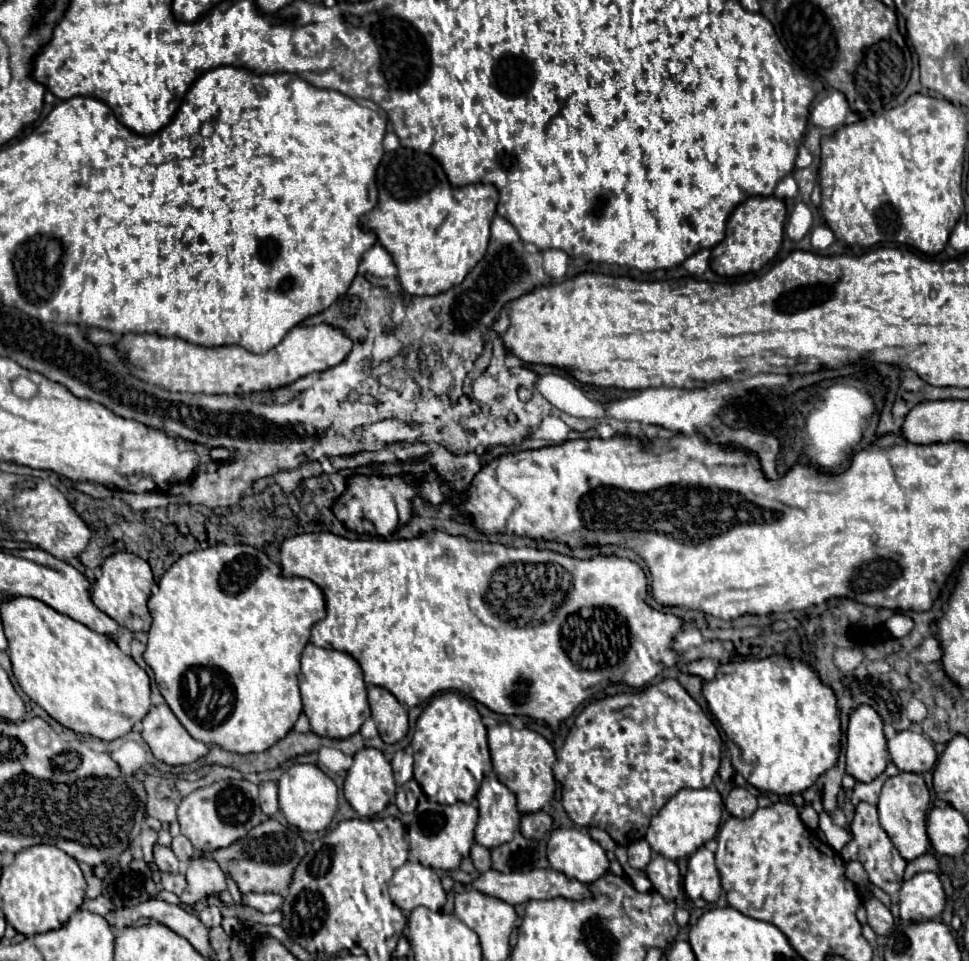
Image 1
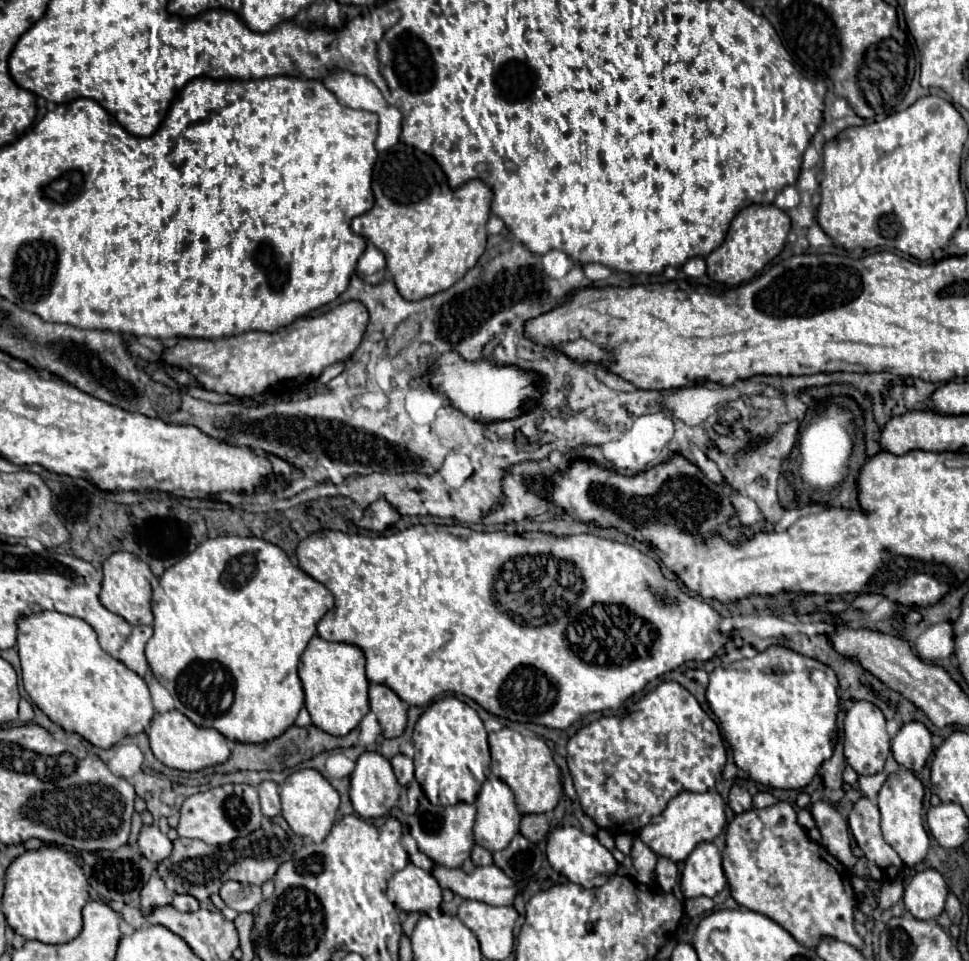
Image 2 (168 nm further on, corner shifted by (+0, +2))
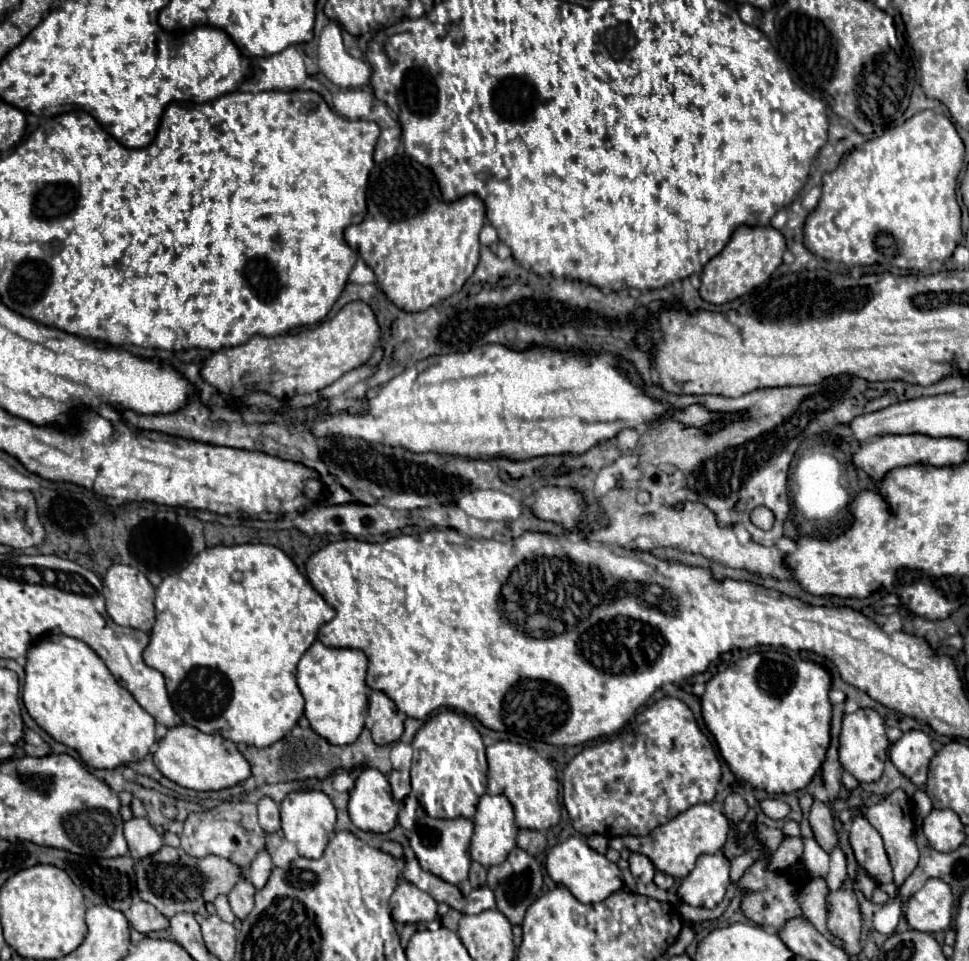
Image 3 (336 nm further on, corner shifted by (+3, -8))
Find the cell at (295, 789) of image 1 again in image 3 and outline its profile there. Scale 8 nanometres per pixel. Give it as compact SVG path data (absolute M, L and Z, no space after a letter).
M317 790L291 792L281 802L281 830L289 842L297 844L297 850L305 858L319 858L329 842L329 834L335 828L335 808L331 800Z

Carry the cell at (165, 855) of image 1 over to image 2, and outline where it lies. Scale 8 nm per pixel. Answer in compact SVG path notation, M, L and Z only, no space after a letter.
M142 826L138 838L140 852L154 864L160 864L172 854L172 842L158 830L158 826Z

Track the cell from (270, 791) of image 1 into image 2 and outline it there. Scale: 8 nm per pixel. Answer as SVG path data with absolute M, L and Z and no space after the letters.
M264 780L258 786L260 792L260 808L266 818L274 818L280 814L280 794L278 794L278 784L272 780Z

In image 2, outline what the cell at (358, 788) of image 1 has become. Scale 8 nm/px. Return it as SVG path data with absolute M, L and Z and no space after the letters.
M364 752L350 776L350 800L358 816L382 818L398 800L400 786L390 762L378 752Z

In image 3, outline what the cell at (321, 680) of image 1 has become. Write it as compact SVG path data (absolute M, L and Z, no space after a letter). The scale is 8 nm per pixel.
M319 640L303 654L297 666L297 684L305 698L305 716L311 728L331 744L351 744L363 730L369 688L365 684L367 656L355 648L331 648Z

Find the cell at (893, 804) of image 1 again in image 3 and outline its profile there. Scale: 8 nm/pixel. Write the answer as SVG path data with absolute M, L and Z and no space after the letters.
M895 790L893 794L885 796L885 800L881 800L875 806L869 806L865 812L865 818L869 820L869 824L881 834L883 842L885 842L885 850L887 856L891 860L893 866L893 874L895 874L895 884L901 886L903 880L915 870L917 862L919 862L919 850L917 844L913 840L913 818L911 818L911 804L909 798L903 790Z

